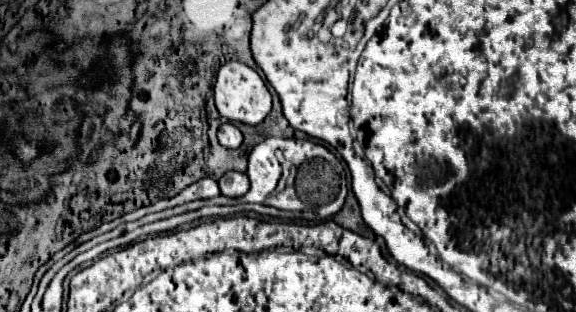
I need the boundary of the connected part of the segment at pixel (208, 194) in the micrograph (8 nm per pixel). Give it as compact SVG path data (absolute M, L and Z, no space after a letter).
M203 178L199 182L193 182L191 186L187 186L183 192L179 192L177 196L173 198L167 198L167 200L159 200L151 206L159 206L159 210L163 208L169 208L169 206L177 206L177 204L183 204L183 202L189 202L189 200L199 200L199 198L213 198L213 196L219 196L221 190L219 190L219 184L217 180L213 178Z

